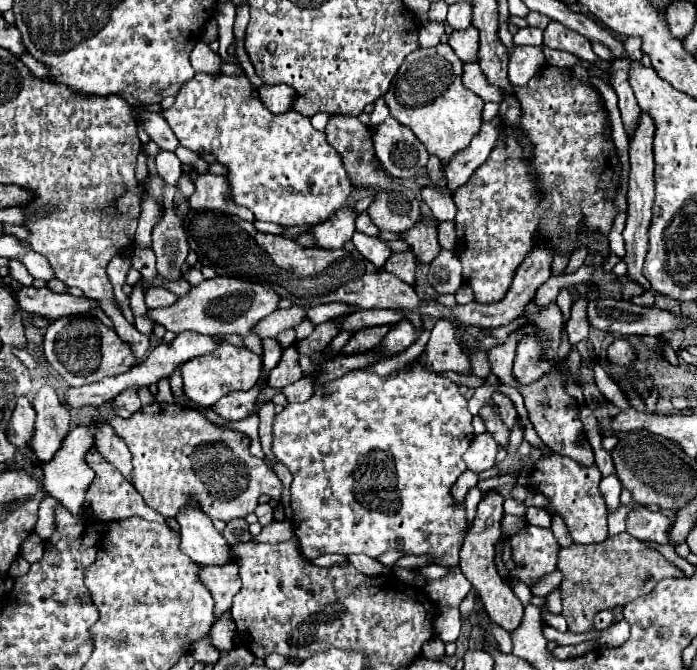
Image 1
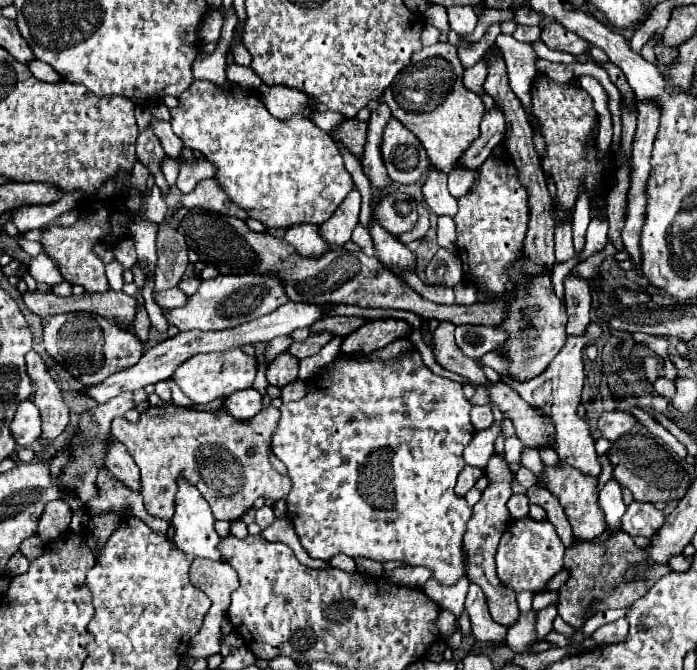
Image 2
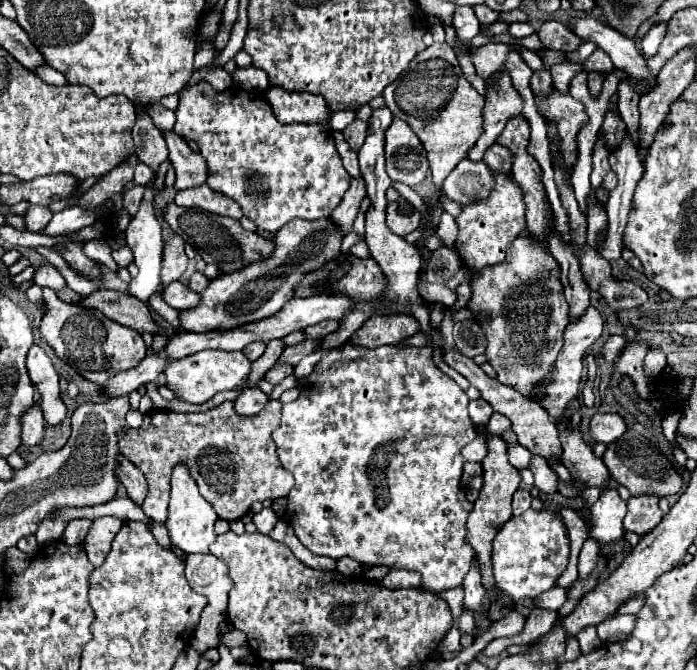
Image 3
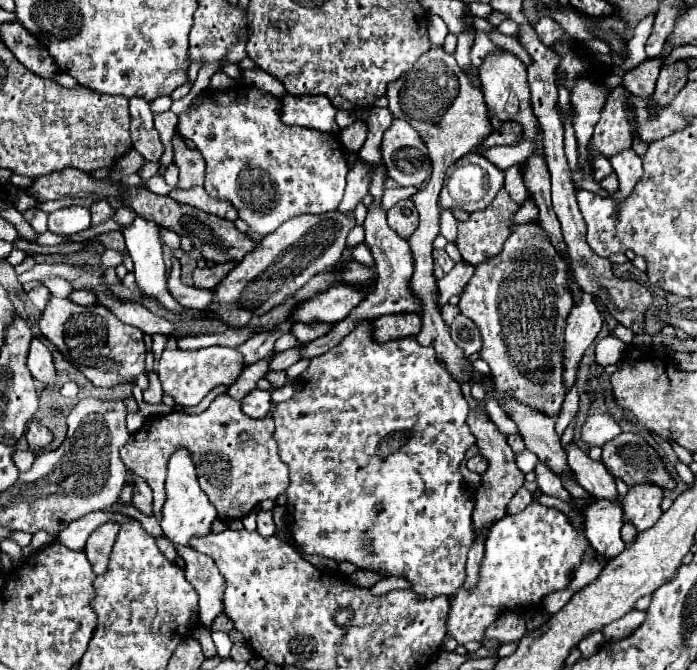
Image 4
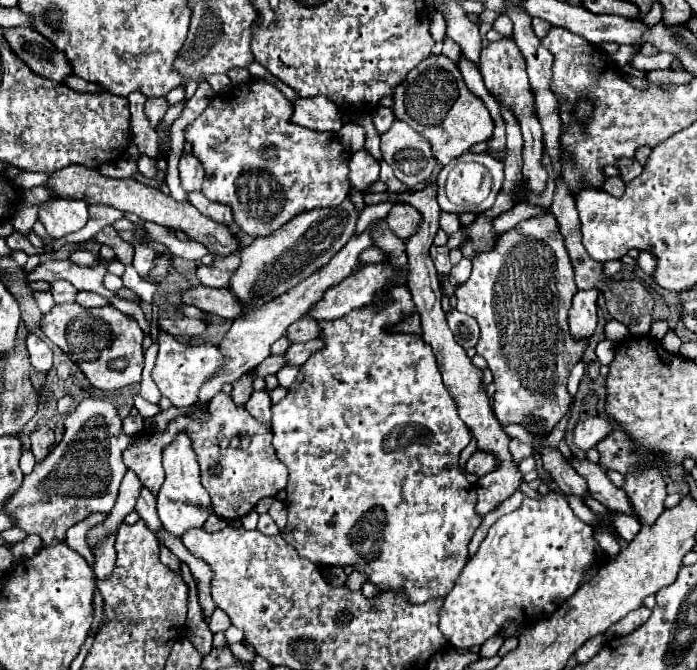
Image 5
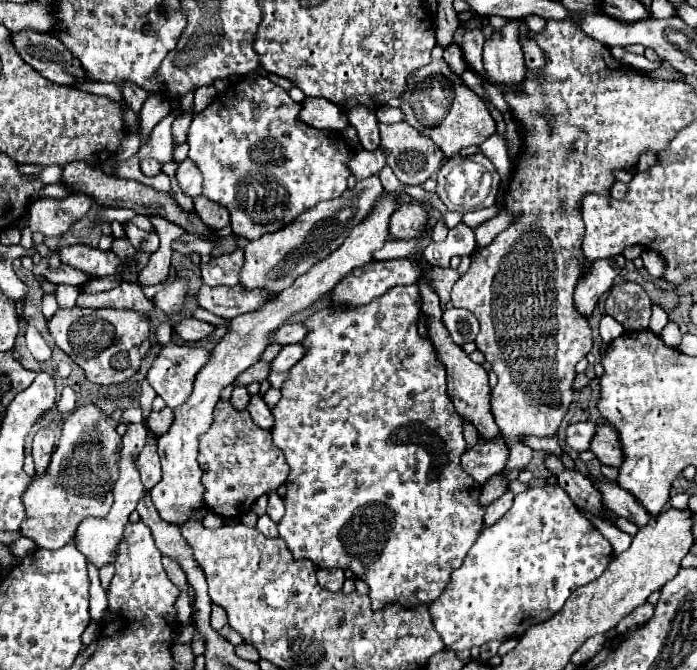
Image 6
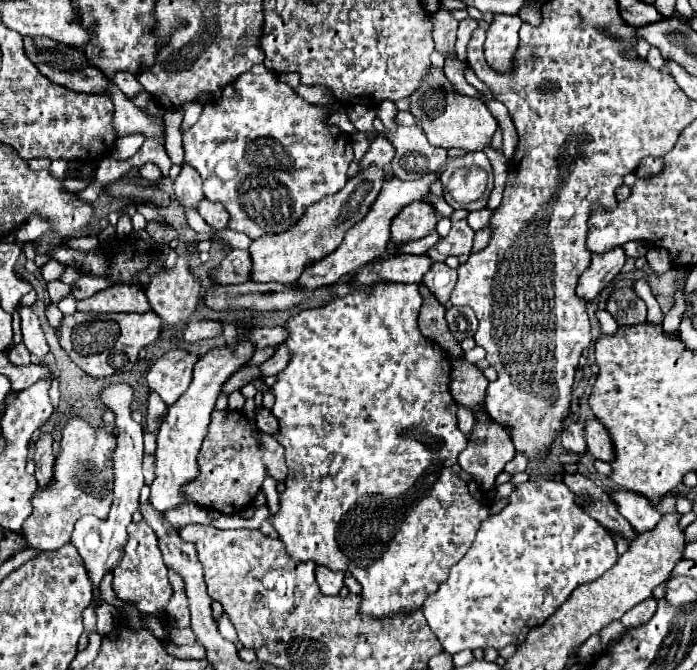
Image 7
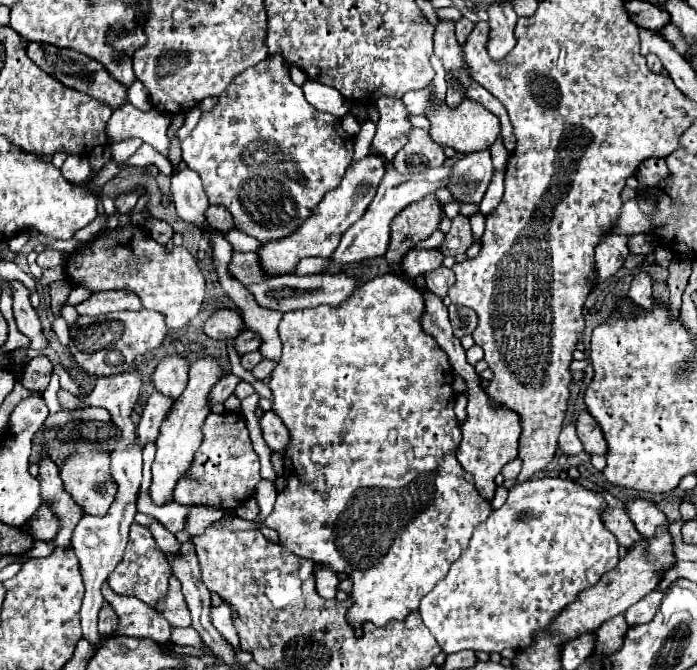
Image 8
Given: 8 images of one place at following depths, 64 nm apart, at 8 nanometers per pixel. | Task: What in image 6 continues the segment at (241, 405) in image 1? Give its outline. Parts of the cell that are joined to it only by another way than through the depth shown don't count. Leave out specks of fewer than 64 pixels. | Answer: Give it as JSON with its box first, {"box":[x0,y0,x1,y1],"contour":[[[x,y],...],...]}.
{"box":[248,394,274,430],"contour":[[[256,394],[256,396],[250,398],[250,402],[248,402],[248,412],[250,412],[252,420],[254,420],[258,426],[262,426],[262,428],[266,428],[266,430],[272,428],[274,416],[272,416],[268,404],[264,402],[262,394]]]}

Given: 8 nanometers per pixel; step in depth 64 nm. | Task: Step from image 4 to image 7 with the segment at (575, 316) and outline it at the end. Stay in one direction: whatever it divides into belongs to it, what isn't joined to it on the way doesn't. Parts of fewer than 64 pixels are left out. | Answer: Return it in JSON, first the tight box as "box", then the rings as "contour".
{"box":[576,248,626,304],"contour":[[[616,248],[614,252],[606,252],[606,254],[594,254],[592,264],[578,280],[576,294],[580,298],[584,298],[586,304],[592,302],[614,280],[614,276],[622,270],[624,262],[626,260],[624,260],[622,248]]]}

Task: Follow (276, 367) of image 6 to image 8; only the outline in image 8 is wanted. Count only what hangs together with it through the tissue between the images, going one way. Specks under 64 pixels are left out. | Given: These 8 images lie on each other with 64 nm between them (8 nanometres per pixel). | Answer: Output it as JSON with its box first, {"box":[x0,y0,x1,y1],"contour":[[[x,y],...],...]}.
{"box":[252,360,278,380],"contour":[[[262,360],[262,362],[252,370],[252,374],[254,374],[256,378],[264,380],[264,378],[268,378],[268,376],[272,374],[272,370],[276,368],[276,364],[278,364],[278,362],[274,362],[274,360]]]}

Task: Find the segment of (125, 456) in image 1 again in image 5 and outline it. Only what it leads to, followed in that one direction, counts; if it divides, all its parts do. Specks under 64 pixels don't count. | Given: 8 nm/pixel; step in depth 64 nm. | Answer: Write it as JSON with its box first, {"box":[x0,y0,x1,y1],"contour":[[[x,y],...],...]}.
{"box":[134,486,162,530],"contour":[[[142,486],[134,510],[140,514],[140,518],[146,522],[146,526],[148,526],[150,530],[158,530],[158,528],[162,528],[160,518],[158,518],[158,514],[156,514],[156,496],[154,496],[148,488]]]}

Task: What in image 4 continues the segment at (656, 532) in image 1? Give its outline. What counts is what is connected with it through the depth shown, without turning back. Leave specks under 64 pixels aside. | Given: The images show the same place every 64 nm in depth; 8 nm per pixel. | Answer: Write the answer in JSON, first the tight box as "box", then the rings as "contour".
{"box":[622,484,664,532],"contour":[[[652,484],[632,486],[628,494],[622,498],[624,522],[634,524],[638,532],[652,528],[662,516],[662,510],[660,510],[662,498],[664,498],[664,492]]]}

